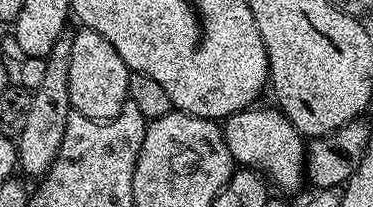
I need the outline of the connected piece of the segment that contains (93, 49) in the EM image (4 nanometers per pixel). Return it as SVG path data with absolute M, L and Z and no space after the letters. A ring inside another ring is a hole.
M78 29L73 32L73 37L72 65L68 65L70 106L89 119L114 119L128 101L132 72L120 53L116 53L100 33Z

